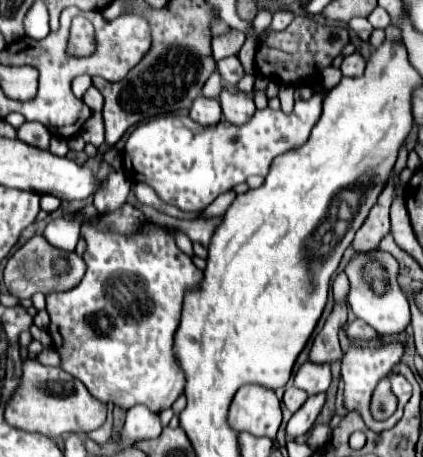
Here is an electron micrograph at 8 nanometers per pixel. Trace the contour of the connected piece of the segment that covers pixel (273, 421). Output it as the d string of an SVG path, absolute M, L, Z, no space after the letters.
M242 385L230 405L228 423L232 429L248 431L258 437L276 437L282 409L276 393L262 385Z

